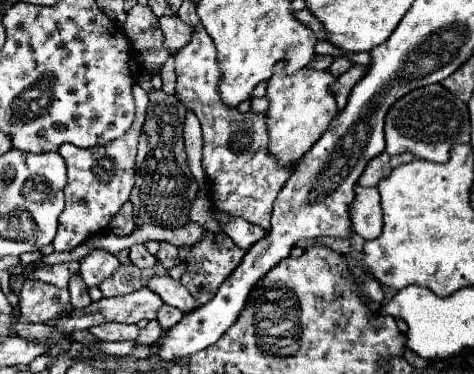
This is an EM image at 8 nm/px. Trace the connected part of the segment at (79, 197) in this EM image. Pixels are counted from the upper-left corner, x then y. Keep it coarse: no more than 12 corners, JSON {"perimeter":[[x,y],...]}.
{"perimeter":[[148,94],[106,146],[60,146],[68,166],[56,252],[106,232],[134,188]]}

